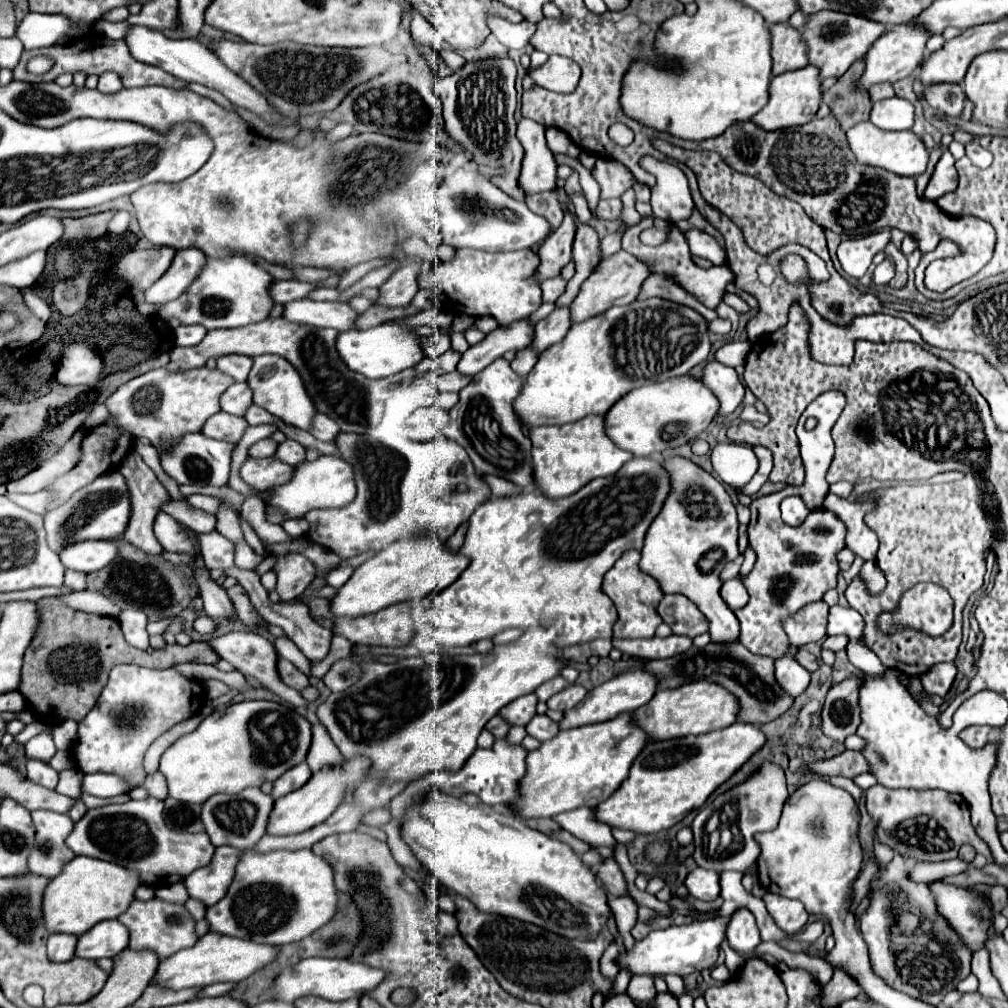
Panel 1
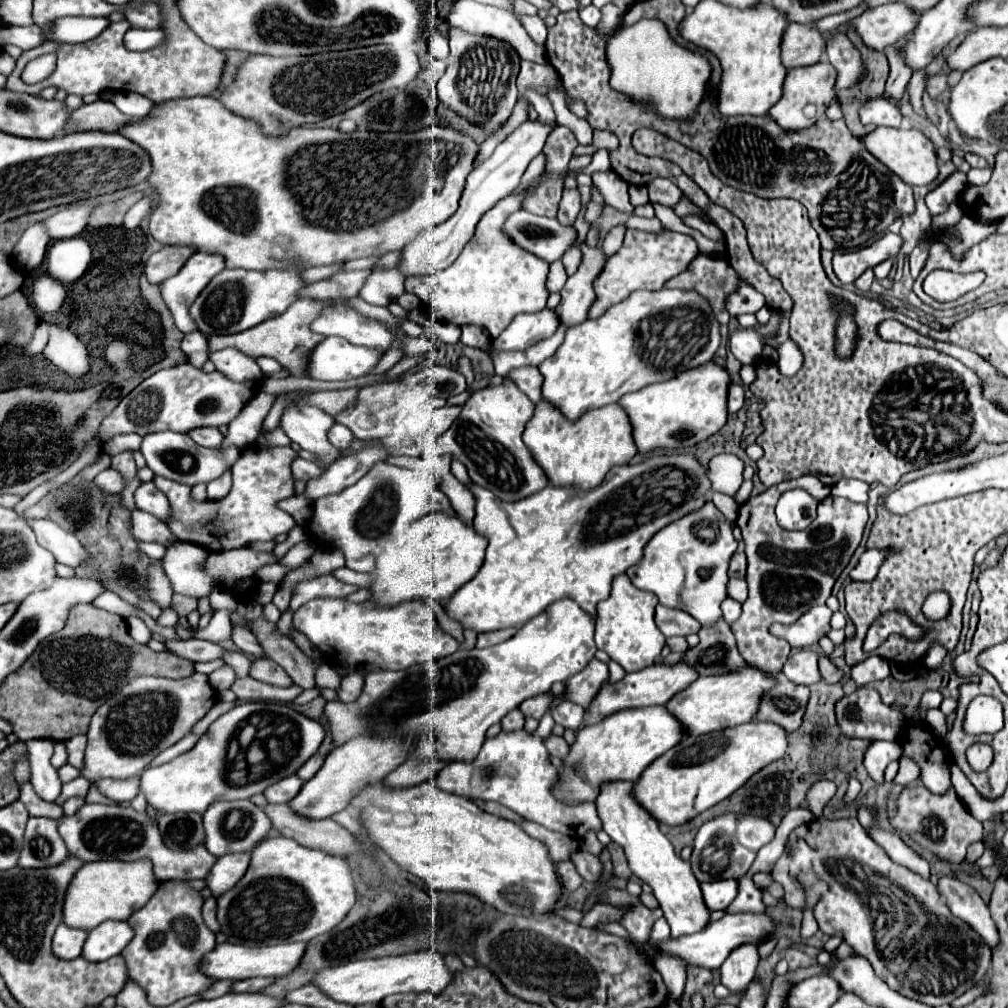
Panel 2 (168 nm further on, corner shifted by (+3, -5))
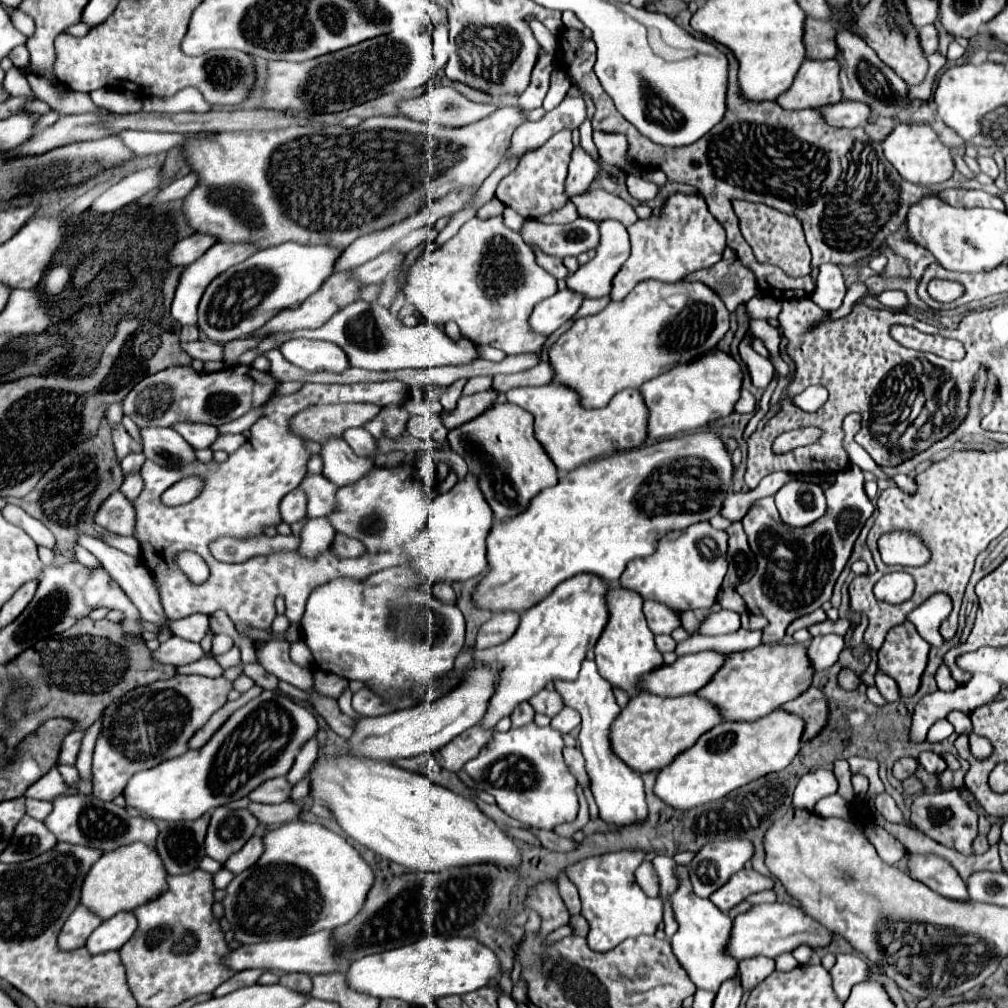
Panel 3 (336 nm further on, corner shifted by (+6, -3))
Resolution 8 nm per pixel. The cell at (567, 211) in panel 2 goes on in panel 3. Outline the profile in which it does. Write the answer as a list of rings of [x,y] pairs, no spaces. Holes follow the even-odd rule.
[[[583,148],[573,150],[571,164],[569,164],[569,176],[565,180],[565,192],[567,192],[569,200],[573,196],[579,196],[589,190],[589,184],[593,182],[597,168],[599,168],[599,164],[593,162],[591,156],[587,152],[583,152]]]

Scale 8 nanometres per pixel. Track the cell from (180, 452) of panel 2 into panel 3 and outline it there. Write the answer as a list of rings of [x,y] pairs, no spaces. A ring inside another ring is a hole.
[[[143,428],[143,454],[147,460],[171,470],[195,462],[195,450],[173,428]]]

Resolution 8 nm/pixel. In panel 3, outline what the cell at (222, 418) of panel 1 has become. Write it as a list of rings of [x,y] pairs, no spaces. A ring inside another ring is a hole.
[[[183,422],[183,424],[175,424],[173,430],[177,430],[195,450],[201,450],[201,448],[209,448],[215,438],[219,436],[219,430],[211,424],[189,424],[189,422]]]

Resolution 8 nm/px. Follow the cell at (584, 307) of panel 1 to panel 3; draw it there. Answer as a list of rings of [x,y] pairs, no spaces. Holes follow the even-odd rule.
[[[699,194],[669,196],[661,218],[637,220],[627,228],[627,232],[631,236],[631,256],[613,278],[609,292],[611,302],[623,300],[637,282],[649,278],[659,282],[679,282],[695,270],[709,268],[721,260],[725,248],[725,230],[709,212],[705,200]]]

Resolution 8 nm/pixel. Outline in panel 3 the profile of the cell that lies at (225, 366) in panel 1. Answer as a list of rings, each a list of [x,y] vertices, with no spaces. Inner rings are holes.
[[[189,342],[189,344],[181,344],[181,348],[197,358],[197,360],[203,360],[203,362],[209,362],[209,360],[215,360],[215,362],[223,362],[223,346],[221,344],[215,344],[215,342]]]

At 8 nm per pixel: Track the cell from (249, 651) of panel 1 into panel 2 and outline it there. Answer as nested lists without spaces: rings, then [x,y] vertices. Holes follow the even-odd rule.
[[[166,640],[166,650],[176,654],[178,658],[186,658],[190,662],[210,662],[216,658],[222,658],[224,648],[220,644],[214,642],[206,642],[206,640]]]

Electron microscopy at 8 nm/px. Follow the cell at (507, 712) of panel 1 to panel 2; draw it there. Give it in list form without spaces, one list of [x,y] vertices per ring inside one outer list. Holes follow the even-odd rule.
[[[538,694],[538,696],[532,696],[528,700],[524,700],[520,704],[520,710],[524,712],[524,716],[536,716],[538,720],[550,710],[552,706],[552,696],[550,694]]]

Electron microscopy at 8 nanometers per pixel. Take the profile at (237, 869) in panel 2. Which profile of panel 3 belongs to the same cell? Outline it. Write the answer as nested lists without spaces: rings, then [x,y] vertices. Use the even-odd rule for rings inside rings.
[[[253,836],[239,852],[235,852],[235,856],[229,856],[229,860],[227,860],[227,864],[223,864],[223,868],[227,868],[233,874],[241,874],[249,866],[253,866],[261,854],[263,854],[263,842],[259,836]]]

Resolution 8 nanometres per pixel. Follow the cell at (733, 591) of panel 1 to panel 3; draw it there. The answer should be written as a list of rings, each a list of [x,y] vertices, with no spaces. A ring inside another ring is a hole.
[[[719,610],[707,616],[707,620],[701,624],[701,632],[707,636],[713,634],[729,634],[729,632],[737,632],[741,626],[739,622],[739,614],[731,612],[731,610]]]

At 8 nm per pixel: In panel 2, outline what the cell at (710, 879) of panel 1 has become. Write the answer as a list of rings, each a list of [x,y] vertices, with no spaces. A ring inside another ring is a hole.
[[[724,879],[706,882],[706,886],[702,886],[702,894],[710,910],[726,910],[738,894],[738,880]]]

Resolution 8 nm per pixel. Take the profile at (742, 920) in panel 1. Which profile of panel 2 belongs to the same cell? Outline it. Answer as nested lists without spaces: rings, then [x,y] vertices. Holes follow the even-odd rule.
[[[740,946],[722,964],[720,982],[730,990],[730,994],[740,994],[752,982],[756,966],[758,966],[756,946]]]

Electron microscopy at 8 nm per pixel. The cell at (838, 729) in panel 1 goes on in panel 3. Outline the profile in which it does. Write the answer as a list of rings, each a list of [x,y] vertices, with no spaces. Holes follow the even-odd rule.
[[[881,670],[876,672],[875,686],[877,687],[877,690],[881,692],[881,696],[883,696],[885,700],[889,700],[889,702],[893,702],[893,700],[897,700],[897,698],[899,698],[899,690],[897,690],[895,680],[893,680],[893,678],[889,678],[887,674],[883,674]]]

